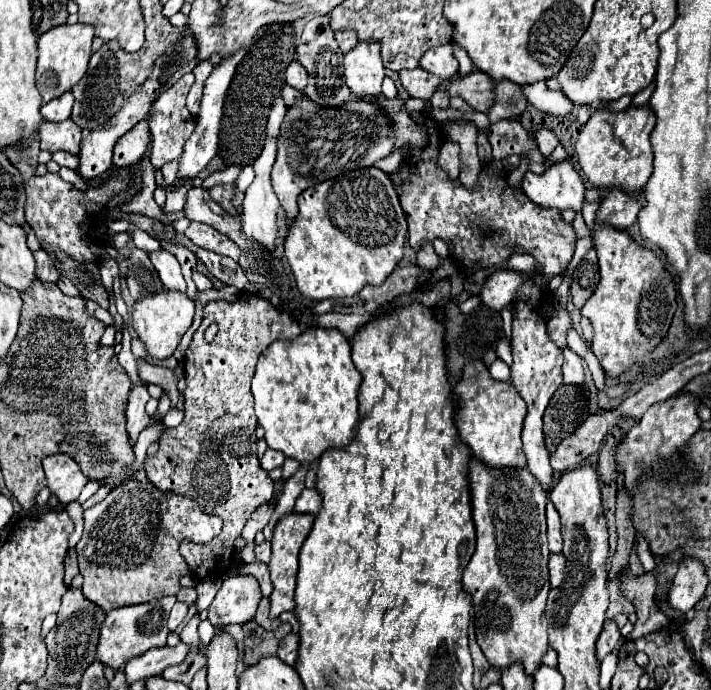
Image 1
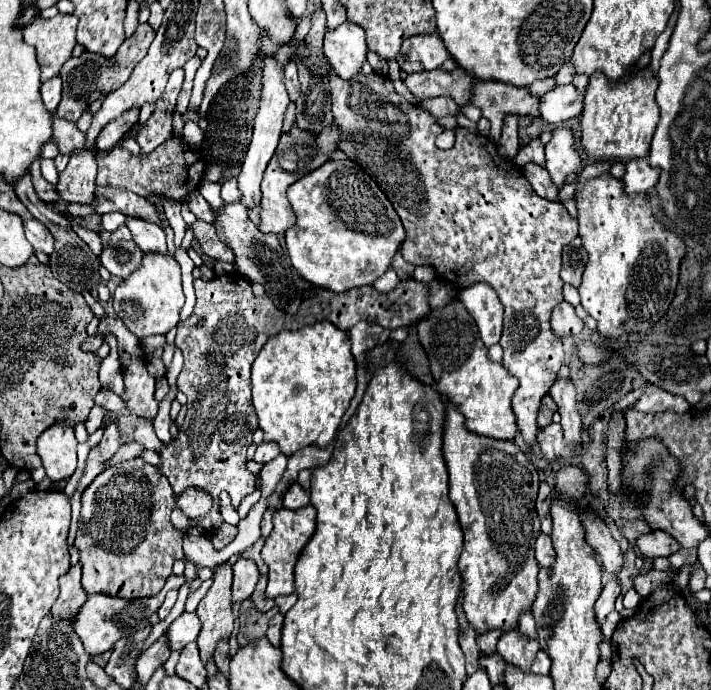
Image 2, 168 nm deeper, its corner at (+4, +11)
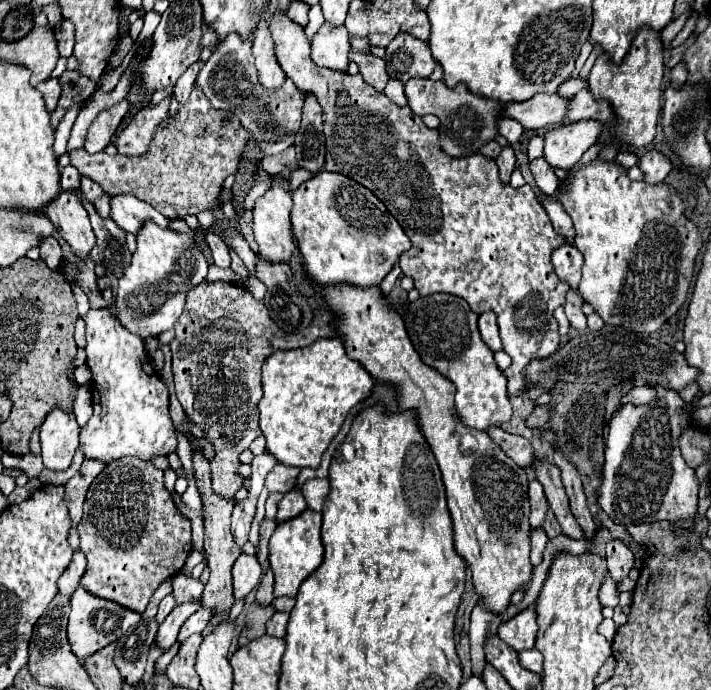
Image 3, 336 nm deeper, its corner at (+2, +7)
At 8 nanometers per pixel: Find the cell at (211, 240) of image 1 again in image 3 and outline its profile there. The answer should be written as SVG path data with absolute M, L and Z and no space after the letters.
M208 232L206 234L206 242L212 250L212 258L214 258L214 264L220 266L220 268L228 268L230 266L230 252L226 248L226 244L214 234L214 232Z

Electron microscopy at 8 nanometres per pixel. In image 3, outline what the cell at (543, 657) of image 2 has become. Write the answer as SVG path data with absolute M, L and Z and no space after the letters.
M536 648L518 652L518 660L520 660L522 668L528 668L530 672L536 672L536 674L542 672L542 654Z

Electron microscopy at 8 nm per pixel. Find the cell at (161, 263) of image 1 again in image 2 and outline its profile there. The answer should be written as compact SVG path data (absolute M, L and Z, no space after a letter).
M128 218L126 226L130 228L134 242L140 246L142 252L162 252L168 254L166 248L166 236L164 230L158 228L158 224L146 222L146 220L138 220L138 218Z

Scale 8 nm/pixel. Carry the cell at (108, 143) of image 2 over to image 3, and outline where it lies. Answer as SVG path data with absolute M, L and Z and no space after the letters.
M120 100L118 104L114 104L112 108L106 108L102 110L96 120L90 124L88 128L88 134L86 134L86 142L84 142L84 150L88 154L96 154L96 152L102 152L110 142L112 142L112 136L116 134L124 114L128 112L128 100Z

